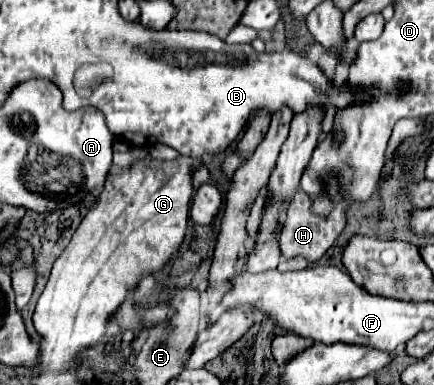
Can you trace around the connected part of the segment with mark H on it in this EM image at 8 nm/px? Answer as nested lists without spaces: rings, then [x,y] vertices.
[[[297,192],[289,206],[287,220],[285,220],[281,236],[279,236],[279,248],[285,258],[303,256],[309,262],[317,262],[333,246],[333,242],[337,240],[337,236],[341,234],[343,228],[345,228],[345,214],[343,214],[343,202],[339,198],[337,198],[337,208],[331,212],[331,216],[319,218],[319,216],[311,214],[311,198],[305,192]]]

